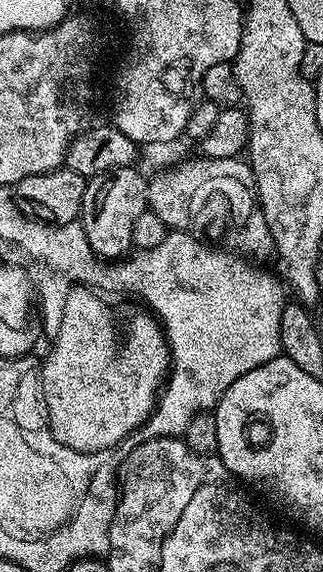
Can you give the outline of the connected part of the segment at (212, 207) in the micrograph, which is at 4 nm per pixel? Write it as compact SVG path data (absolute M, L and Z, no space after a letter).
M196 157L190 163L182 165L178 171L161 171L157 176L152 176L149 179L149 202L147 204L148 210L159 213L159 218L164 221L166 228L169 231L188 231L190 233L205 233L209 226L213 223L213 215L222 215L226 219L225 223L225 239L229 243L234 243L238 247L236 250L240 252L242 256L248 257L253 261L261 261L257 259L273 259L275 250L273 247L273 238L271 237L271 229L267 229L267 221L263 217L261 212L261 204L257 202L257 186L255 185L255 177L253 176L253 169L249 166L248 162L244 158L236 157L232 159L208 159L204 157Z

